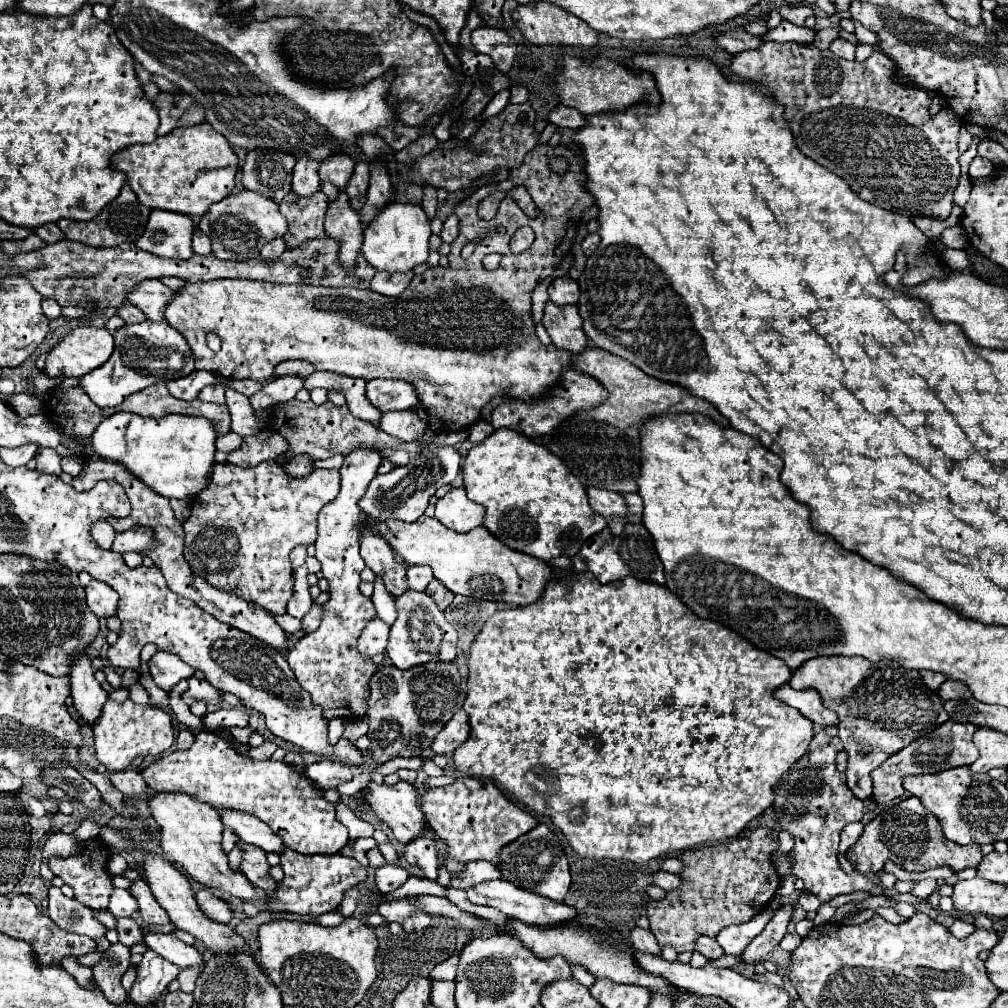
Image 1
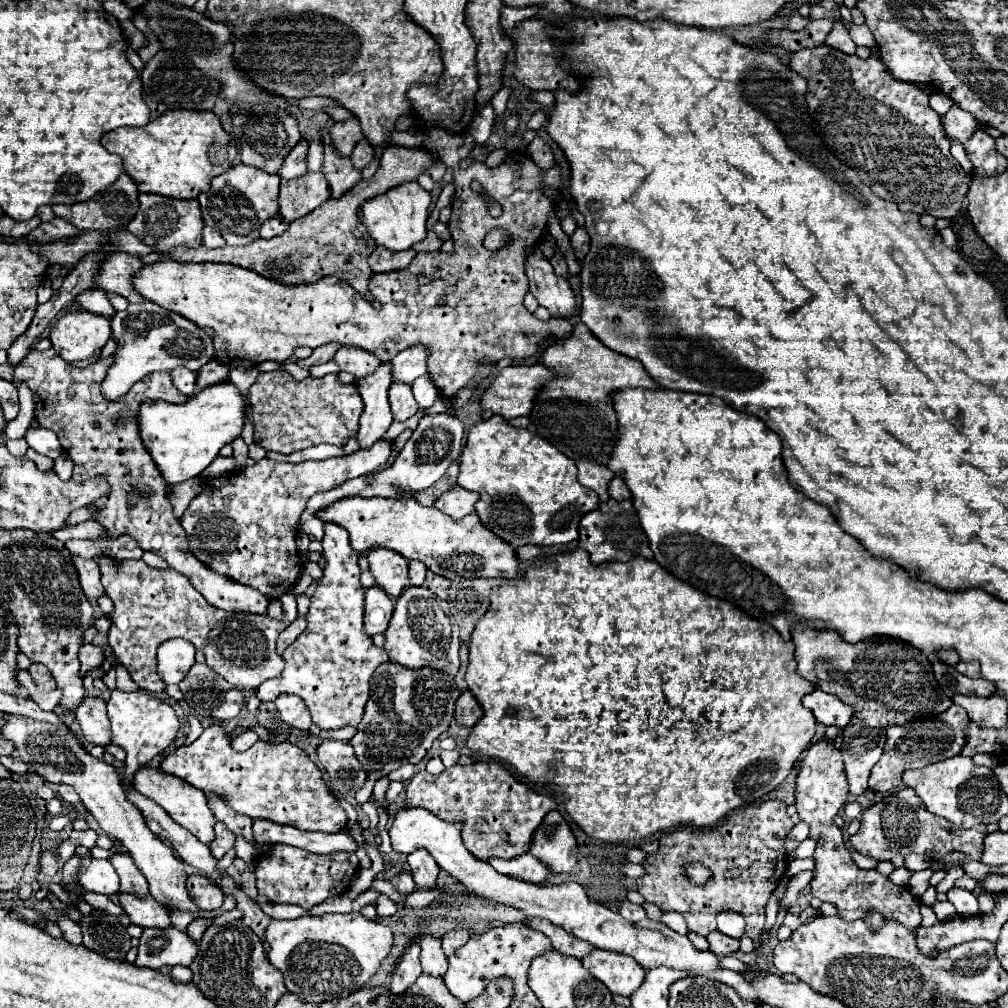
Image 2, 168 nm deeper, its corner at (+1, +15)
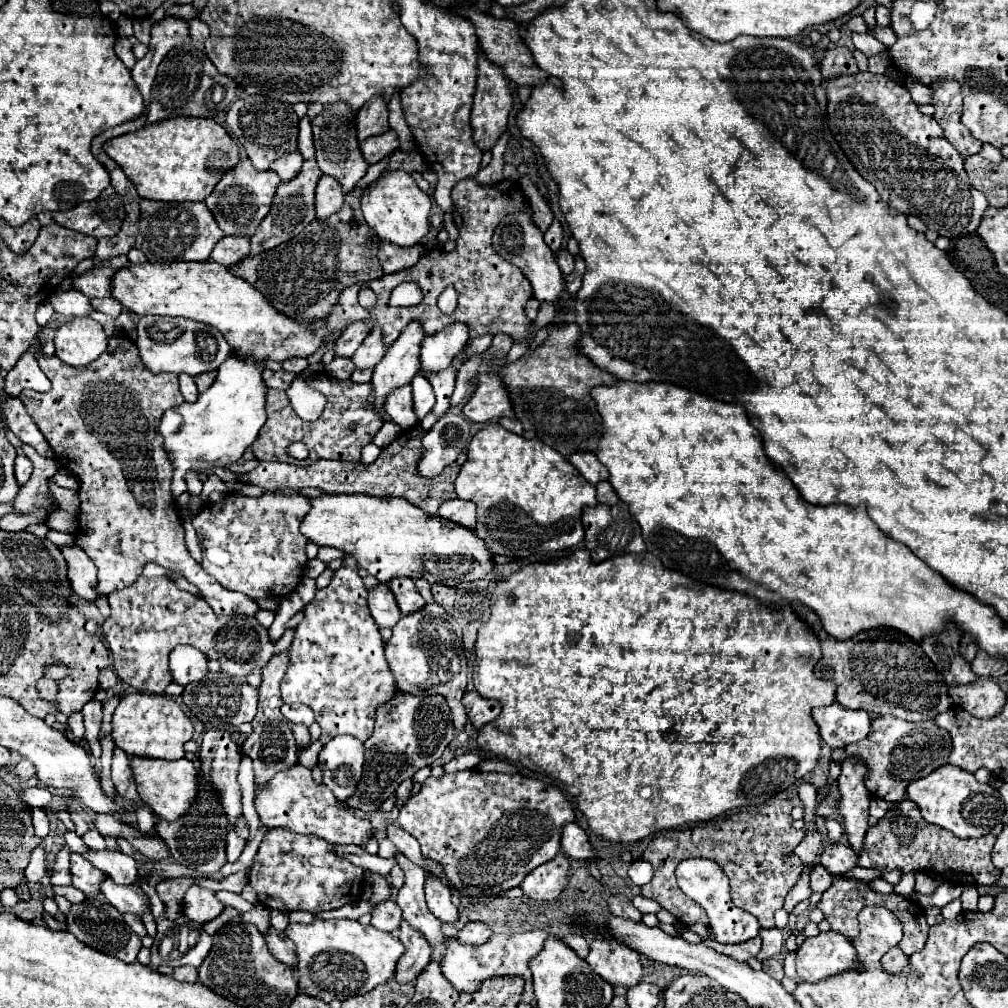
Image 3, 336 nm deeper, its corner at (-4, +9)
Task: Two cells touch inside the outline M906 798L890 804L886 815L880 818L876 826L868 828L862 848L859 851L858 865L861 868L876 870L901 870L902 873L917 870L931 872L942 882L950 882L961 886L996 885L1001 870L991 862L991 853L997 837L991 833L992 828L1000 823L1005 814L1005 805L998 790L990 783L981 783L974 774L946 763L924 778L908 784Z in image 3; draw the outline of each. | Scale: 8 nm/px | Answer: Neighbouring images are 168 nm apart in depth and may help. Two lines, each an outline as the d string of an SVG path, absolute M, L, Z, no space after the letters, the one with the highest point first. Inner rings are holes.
M949 763L924 778L910 782L905 795L918 805L926 822L941 826L962 839L978 838L991 833L1005 814L1005 805L998 790L992 788L990 783L978 782L974 774Z
M910 799L890 804L886 815L876 826L868 828L862 848L859 851L858 865L861 868L876 870L901 870L902 873L917 870L931 872L942 882L961 886L996 885L1001 870L991 862L991 853L997 837L986 834L978 838L957 838L955 834L941 826L926 822L918 805Z

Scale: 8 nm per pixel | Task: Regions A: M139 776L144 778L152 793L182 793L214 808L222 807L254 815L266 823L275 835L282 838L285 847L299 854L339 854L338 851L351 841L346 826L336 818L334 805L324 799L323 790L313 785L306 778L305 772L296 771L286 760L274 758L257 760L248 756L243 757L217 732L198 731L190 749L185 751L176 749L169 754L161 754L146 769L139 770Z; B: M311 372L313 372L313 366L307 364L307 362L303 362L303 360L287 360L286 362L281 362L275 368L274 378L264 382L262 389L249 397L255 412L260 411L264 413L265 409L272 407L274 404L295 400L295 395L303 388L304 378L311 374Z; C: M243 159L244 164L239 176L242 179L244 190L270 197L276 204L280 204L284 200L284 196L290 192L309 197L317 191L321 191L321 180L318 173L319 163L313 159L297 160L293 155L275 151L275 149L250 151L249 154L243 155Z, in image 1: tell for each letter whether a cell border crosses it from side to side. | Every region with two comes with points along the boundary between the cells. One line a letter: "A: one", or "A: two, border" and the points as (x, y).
A: one
B: two, border (274, 377), (287, 373), (296, 374), (303, 378)
C: two, border (297, 160), (292, 170), (290, 183), (292, 191)

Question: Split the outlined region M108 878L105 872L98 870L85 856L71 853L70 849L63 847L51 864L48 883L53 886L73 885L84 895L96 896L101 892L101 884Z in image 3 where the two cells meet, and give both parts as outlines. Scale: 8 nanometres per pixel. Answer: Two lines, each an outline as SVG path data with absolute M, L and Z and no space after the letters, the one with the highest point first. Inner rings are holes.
M63 847L56 860L51 864L50 877L48 883L53 886L72 885L72 875L70 872L70 853L71 850Z
M70 853L70 872L72 885L84 895L96 896L101 892L101 884L109 878L105 872L98 870L85 856Z

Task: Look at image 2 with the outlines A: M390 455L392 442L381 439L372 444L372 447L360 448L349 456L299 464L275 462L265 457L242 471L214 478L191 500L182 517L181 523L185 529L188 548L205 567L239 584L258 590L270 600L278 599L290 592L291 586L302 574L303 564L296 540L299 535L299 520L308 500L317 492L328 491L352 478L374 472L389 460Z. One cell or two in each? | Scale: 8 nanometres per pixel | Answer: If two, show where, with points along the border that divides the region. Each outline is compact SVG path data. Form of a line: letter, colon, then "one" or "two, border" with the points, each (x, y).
A: one

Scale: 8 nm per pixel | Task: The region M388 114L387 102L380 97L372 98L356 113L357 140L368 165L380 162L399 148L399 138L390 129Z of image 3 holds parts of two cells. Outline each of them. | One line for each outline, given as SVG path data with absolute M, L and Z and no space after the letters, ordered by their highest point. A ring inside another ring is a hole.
M374 97L361 110L355 118L358 143L366 141L371 136L379 136L391 130L388 123L389 112L387 102L380 97Z
M392 129L379 136L371 136L359 143L360 153L368 165L374 165L399 148L398 139L396 132Z

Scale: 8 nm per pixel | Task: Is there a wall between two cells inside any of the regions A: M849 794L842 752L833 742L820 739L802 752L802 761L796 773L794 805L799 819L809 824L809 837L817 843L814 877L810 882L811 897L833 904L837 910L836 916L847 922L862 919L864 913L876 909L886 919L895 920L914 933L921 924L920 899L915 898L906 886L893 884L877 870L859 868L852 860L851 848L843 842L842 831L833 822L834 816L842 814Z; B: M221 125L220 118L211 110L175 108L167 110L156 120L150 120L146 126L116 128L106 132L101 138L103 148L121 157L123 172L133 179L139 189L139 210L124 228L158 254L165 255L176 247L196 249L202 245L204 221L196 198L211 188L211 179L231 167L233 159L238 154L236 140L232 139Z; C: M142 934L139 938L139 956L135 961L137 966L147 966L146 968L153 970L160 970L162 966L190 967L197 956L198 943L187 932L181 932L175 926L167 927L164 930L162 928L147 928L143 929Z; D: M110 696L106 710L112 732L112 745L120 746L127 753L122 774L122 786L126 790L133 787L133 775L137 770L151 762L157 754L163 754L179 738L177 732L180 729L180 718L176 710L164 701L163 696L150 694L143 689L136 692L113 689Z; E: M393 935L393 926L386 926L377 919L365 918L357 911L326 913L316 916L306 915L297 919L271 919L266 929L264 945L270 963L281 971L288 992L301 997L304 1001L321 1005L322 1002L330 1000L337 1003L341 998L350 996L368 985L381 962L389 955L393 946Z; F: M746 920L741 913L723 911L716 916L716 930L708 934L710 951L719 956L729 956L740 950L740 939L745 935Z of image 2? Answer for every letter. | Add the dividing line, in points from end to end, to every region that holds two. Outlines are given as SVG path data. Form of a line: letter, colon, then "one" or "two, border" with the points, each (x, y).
A: one
B: two, border (140, 193), (158, 193), (175, 198), (195, 199)
C: one
D: one
E: one
F: two, border (716, 930), (728, 935), (739, 939)

